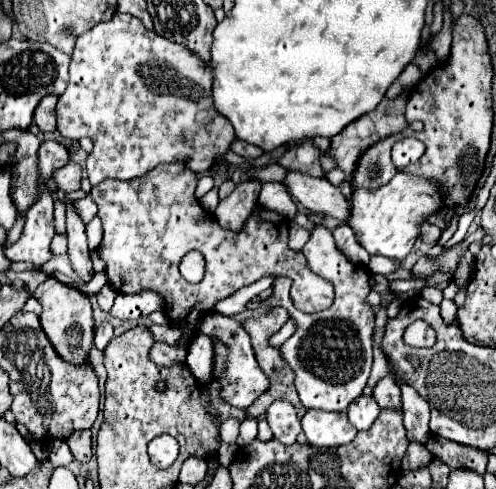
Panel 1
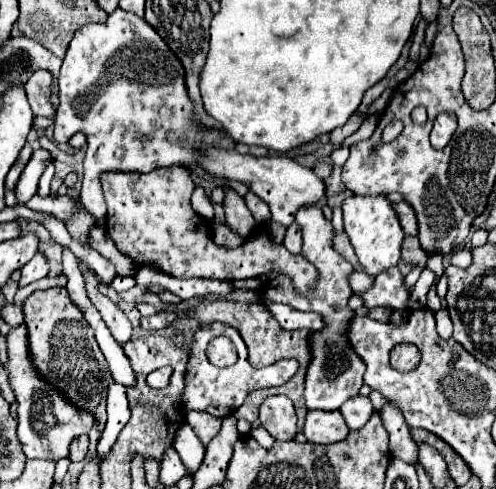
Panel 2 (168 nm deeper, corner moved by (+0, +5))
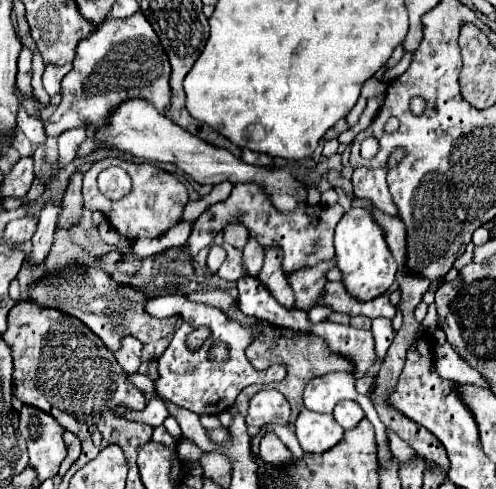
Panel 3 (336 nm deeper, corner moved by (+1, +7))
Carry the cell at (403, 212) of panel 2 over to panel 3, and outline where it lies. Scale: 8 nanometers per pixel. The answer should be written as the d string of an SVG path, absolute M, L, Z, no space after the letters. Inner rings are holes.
M357 167L353 171L353 191L357 197L369 199L377 209L397 215L397 207L393 205L393 199L389 195L387 185L383 183L385 169L367 169L367 167Z

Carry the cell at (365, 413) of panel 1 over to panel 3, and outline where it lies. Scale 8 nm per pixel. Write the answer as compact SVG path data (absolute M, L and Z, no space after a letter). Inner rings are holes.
M341 401L337 403L333 417L343 429L353 429L363 419L363 409L355 401Z

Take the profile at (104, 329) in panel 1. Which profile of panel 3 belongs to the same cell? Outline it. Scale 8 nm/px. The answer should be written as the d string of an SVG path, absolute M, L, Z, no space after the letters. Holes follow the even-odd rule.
M159 397L151 399L145 407L145 411L129 411L125 405L121 405L117 411L123 413L127 419L143 421L143 423L149 423L153 427L161 425L167 417L171 417L171 411L167 409L167 405Z

